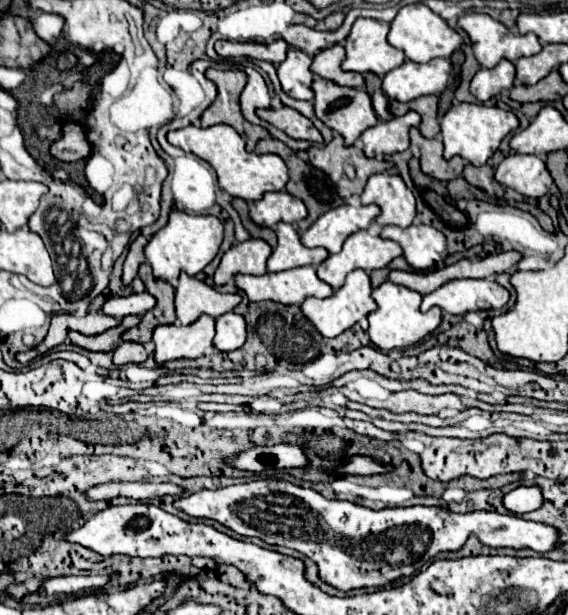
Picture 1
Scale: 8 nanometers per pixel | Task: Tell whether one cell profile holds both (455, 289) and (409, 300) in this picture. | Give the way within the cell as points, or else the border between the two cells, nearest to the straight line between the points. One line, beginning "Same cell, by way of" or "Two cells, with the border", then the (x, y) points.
Two cells, with the border (423, 297), (420, 306), (421, 311), (423, 313), (428, 312), (430, 308), (437, 306), (441, 308), (443, 314)

